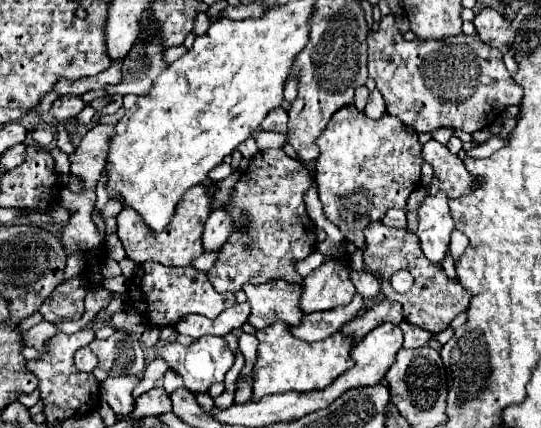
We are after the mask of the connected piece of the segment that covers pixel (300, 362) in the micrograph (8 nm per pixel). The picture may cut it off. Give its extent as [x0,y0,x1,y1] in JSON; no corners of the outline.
[252,324,354,400]

